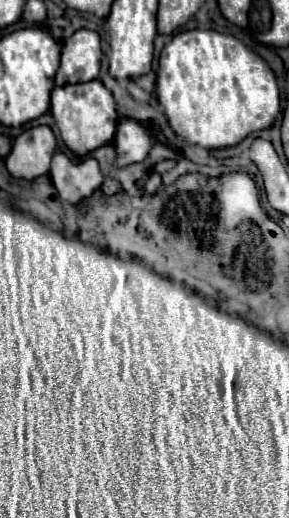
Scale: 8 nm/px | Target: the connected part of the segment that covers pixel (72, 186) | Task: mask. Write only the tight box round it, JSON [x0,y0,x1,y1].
[51,152,103,204]

